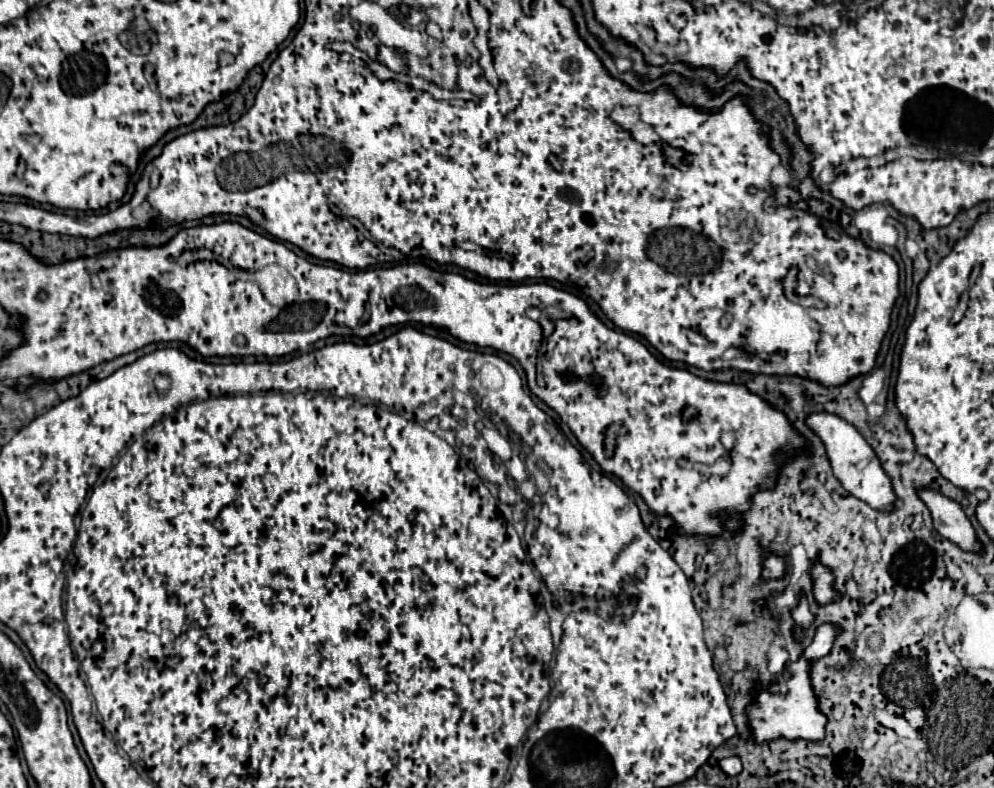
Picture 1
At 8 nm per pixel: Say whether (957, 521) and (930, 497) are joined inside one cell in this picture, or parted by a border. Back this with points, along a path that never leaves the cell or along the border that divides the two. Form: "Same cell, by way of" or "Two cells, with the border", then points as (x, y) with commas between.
Same cell, by way of (944, 511)

